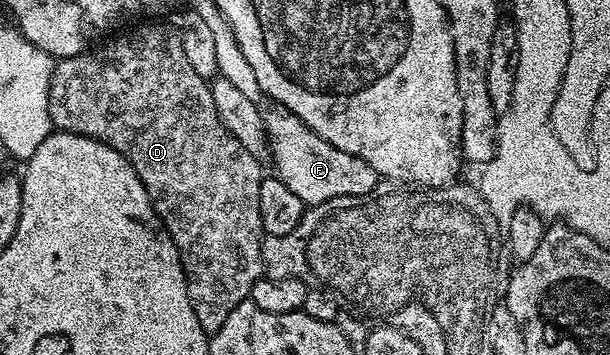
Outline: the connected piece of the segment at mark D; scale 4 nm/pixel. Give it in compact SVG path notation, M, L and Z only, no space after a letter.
M164 21L145 23L148 23L145 27L134 28L132 35L120 35L97 51L85 50L53 66L48 90L50 121L55 130L96 139L130 161L157 217L164 215L162 221L168 219L166 230L172 227L169 233L180 251L194 317L198 317L198 325L211 337L222 329L226 317L234 313L237 305L251 296L254 281L265 274L262 257L265 233L258 209L262 163L244 150L230 129L222 125L218 109L214 109L211 86L186 61L179 30L167 27Z

